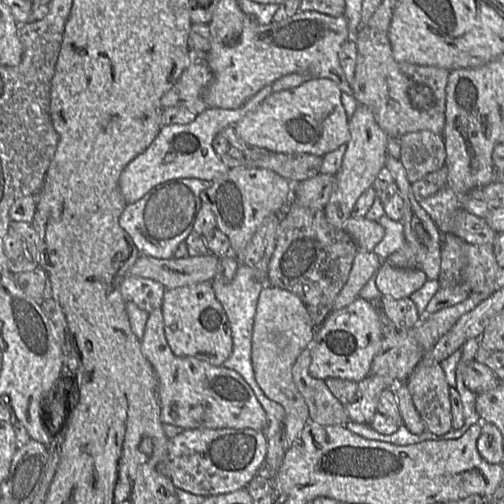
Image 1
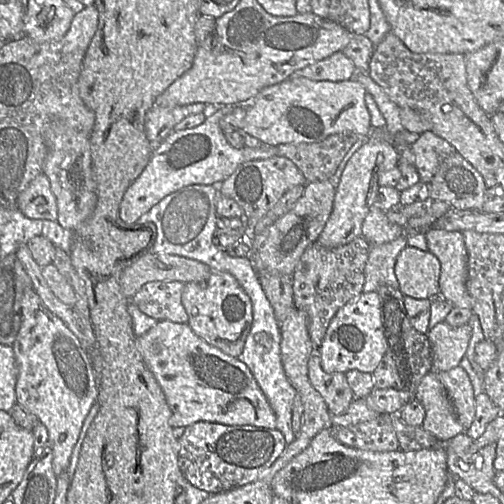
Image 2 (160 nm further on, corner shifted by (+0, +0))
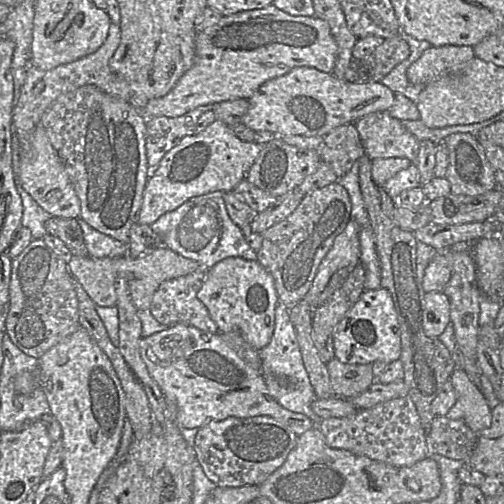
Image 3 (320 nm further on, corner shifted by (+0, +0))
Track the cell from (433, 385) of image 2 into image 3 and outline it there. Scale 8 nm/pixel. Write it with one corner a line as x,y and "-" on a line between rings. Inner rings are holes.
455,369
450,375
449,382
456,392
457,400
445,416
449,419
462,420
475,432
489,427
492,408
472,378
464,371

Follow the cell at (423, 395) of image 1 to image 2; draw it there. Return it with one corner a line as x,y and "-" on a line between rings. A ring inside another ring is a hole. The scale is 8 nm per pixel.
460,366
448,371
432,372
443,383
457,419
466,430
475,416
475,394
467,372

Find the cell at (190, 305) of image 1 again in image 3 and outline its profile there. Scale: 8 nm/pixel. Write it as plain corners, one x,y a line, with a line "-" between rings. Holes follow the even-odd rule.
229,257
215,264
212,268
207,269
205,281
197,297
216,323
218,333
239,331
245,341
256,350
260,350
270,342
275,328
275,309
279,296
273,276
257,260

